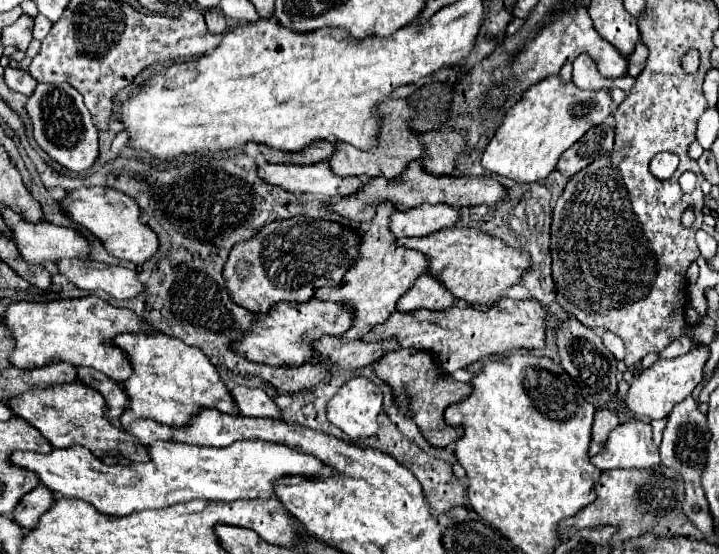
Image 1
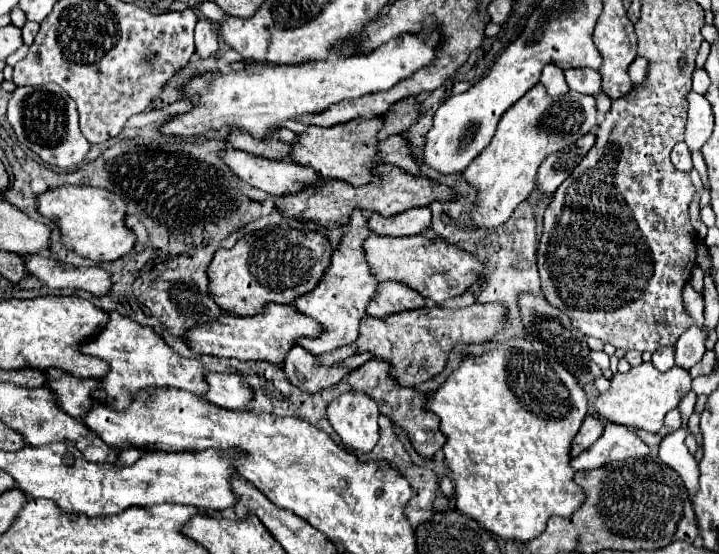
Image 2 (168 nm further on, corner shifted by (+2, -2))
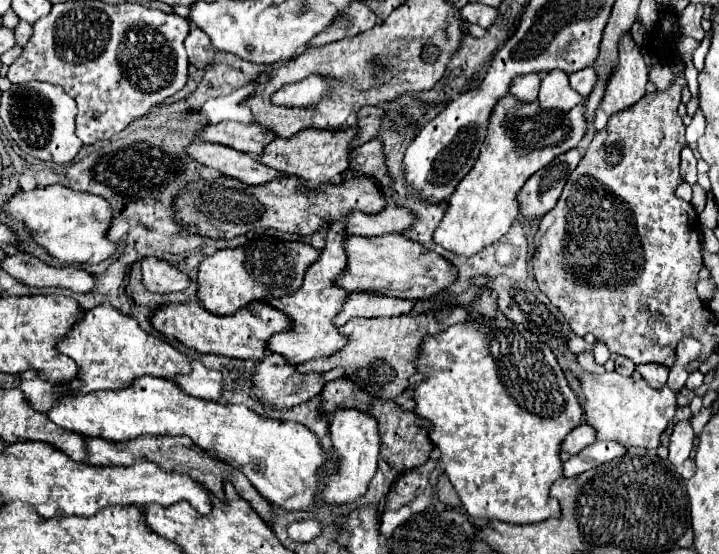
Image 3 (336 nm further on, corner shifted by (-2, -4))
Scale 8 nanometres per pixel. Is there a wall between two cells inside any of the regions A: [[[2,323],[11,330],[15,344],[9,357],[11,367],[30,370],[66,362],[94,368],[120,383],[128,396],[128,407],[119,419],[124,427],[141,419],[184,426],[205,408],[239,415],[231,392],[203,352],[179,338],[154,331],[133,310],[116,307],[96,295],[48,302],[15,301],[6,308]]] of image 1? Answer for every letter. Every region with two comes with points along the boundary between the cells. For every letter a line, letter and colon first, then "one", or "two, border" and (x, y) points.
A: two, border (154, 331), (125, 331), (111, 341), (125, 355), (131, 366), (131, 374), (120, 383)

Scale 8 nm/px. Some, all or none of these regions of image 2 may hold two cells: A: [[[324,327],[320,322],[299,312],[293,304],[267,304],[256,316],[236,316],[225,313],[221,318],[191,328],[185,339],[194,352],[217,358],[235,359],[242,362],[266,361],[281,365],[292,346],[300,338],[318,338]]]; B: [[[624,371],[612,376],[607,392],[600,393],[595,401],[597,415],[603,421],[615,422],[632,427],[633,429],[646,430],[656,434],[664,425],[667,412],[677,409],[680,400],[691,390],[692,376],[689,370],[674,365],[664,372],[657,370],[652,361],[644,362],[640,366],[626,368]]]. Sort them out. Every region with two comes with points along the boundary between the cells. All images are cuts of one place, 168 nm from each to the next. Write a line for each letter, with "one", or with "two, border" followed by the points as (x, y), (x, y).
A: one
B: one

